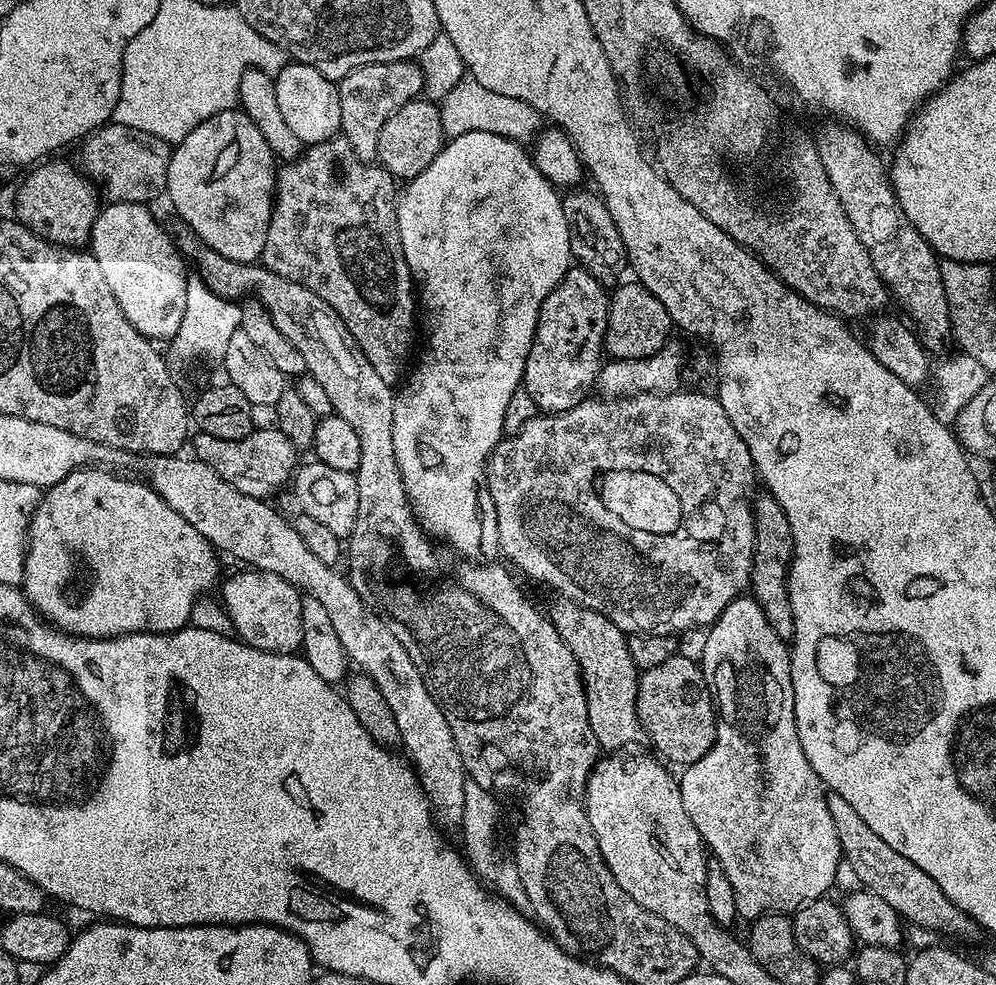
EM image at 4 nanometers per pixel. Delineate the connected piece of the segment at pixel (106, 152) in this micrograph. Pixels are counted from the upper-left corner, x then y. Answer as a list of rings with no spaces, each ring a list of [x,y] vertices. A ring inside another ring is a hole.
[[[109,122],[85,136],[79,148],[79,171],[98,185],[105,201],[114,204],[148,204],[165,195],[173,145],[167,144],[162,138],[154,138],[154,134]]]

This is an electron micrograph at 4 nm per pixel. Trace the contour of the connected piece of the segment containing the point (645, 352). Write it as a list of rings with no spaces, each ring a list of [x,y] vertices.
[[[621,283],[608,301],[604,352],[614,360],[637,360],[653,356],[658,349],[669,343],[671,336],[668,335],[674,332],[670,314],[666,314],[666,306],[662,306],[662,302],[658,302],[658,298],[654,298],[654,294],[650,294],[644,284],[631,283]]]

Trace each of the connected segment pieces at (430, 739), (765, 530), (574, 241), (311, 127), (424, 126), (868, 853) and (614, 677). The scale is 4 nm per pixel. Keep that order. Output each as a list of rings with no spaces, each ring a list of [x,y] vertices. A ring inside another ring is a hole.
[[[184,454],[141,455],[137,460],[140,461],[136,468],[141,472],[137,473],[162,497],[170,510],[182,514],[182,518],[186,518],[186,522],[190,522],[190,526],[194,526],[194,530],[198,530],[198,534],[202,534],[213,548],[225,548],[249,569],[278,574],[278,578],[290,582],[301,593],[318,598],[318,602],[326,606],[330,626],[334,626],[334,634],[338,634],[342,642],[345,657],[351,663],[353,660],[360,667],[357,669],[376,683],[390,710],[394,710],[394,722],[398,722],[403,751],[416,769],[435,815],[443,823],[445,820],[448,824],[459,825],[463,818],[468,777],[454,734],[450,734],[450,722],[446,722],[432,692],[426,690],[426,682],[422,682],[422,674],[418,674],[418,666],[410,662],[410,654],[406,654],[402,642],[394,638],[390,626],[386,626],[368,601],[354,590],[347,575],[333,565],[321,562],[307,548],[306,542],[298,538],[295,523],[275,512],[268,500],[250,498],[250,494],[234,490],[230,482],[222,482],[222,478],[218,478],[218,474],[214,474],[214,470],[201,460],[187,460]]]
[[[770,494],[763,495],[757,495],[754,500],[756,549],[752,555],[750,592],[766,614],[770,626],[774,626],[774,634],[778,634],[778,638],[788,642],[794,634],[794,610],[788,589],[788,569],[792,566],[794,538],[790,522],[786,518],[786,510],[782,510],[780,503]]]
[[[573,187],[562,196],[562,210],[570,226],[572,259],[579,267],[594,274],[600,284],[612,286],[621,279],[619,276],[623,274],[624,268],[626,272],[629,267],[626,246],[622,242],[622,234],[618,234],[614,218],[610,218],[610,210],[605,206],[603,198],[591,187],[584,187]]]
[[[285,63],[281,72],[275,73],[274,94],[278,94],[278,110],[282,110],[282,119],[286,126],[298,138],[301,145],[311,146],[331,140],[340,132],[342,106],[340,89],[333,81],[327,80],[314,66],[309,64]]]
[[[427,98],[407,100],[397,112],[386,118],[382,134],[378,134],[376,160],[380,167],[385,168],[397,181],[407,182],[422,174],[422,170],[426,170],[426,166],[434,162],[445,143],[439,103]]]
[[[828,792],[828,805],[830,806],[830,818],[834,818],[834,830],[838,830],[838,842],[843,859],[854,870],[857,881],[867,891],[878,894],[878,898],[883,898],[894,906],[896,913],[905,921],[914,924],[921,924],[924,928],[933,928],[936,932],[945,932],[948,936],[957,936],[960,940],[972,940],[978,933],[978,925],[972,917],[966,915],[946,894],[942,894],[942,886],[926,874],[926,870],[918,870],[910,858],[902,858],[898,850],[886,846],[866,822],[862,822],[862,817],[854,811],[854,806],[842,798],[842,794]]]
[[[561,596],[556,598],[548,612],[562,642],[570,646],[580,667],[586,694],[586,714],[596,743],[608,754],[631,749],[628,748],[631,744],[642,740],[642,729],[636,705],[640,672],[628,649],[629,637],[621,628],[614,626],[610,618]]]

